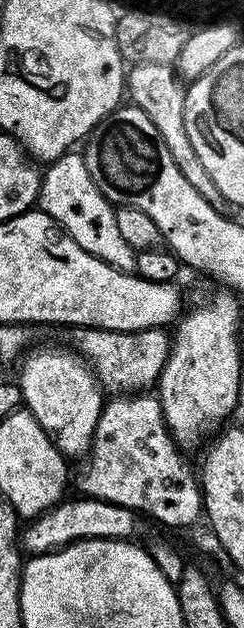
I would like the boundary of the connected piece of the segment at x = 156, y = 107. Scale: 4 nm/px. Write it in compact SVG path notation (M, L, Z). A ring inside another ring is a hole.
M142 62L133 65L126 74L126 90L130 98L132 94L131 101L142 108L142 112L146 112L150 120L154 120L154 128L162 132L162 140L166 140L166 148L170 148L170 156L174 156L178 172L182 172L182 176L186 176L186 180L190 180L190 184L198 188L207 202L216 204L221 201L218 188L214 188L210 176L206 176L206 168L202 168L202 160L198 160L198 152L194 152L194 144L190 144L190 136L186 136L185 89L185 83L178 77L177 71L163 62Z

